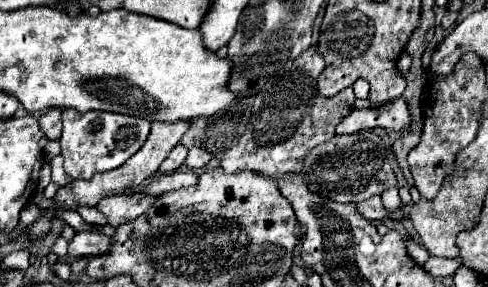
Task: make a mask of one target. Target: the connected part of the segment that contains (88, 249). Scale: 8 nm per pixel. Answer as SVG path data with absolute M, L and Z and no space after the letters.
M77 233L69 241L69 255L71 257L89 257L89 255L103 255L111 249L113 239L103 233Z

